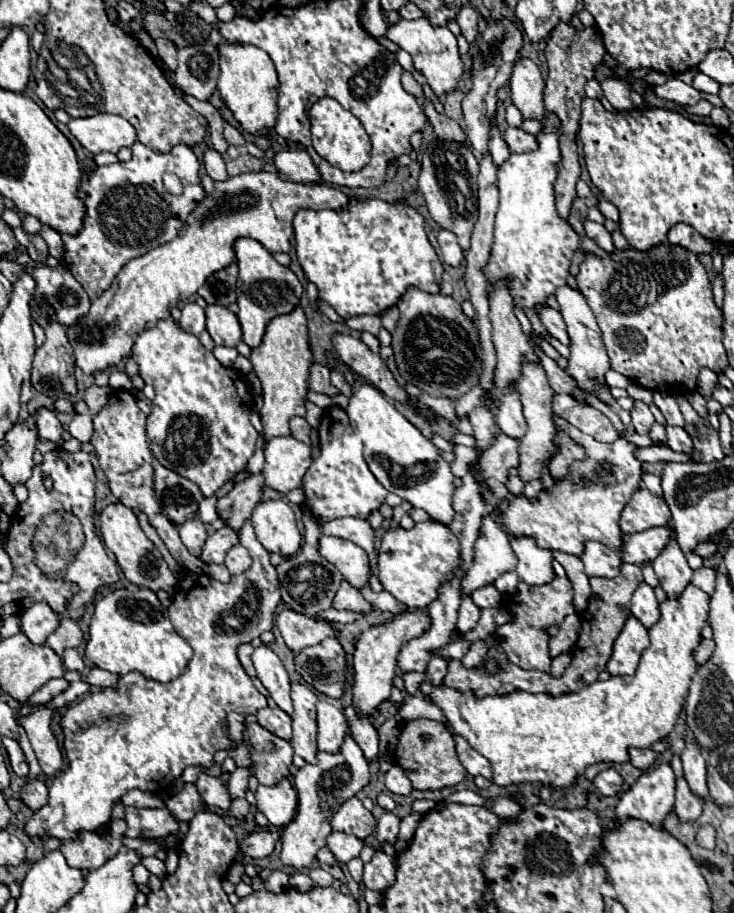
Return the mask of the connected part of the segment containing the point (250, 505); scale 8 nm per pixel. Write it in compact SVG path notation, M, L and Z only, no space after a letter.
M263 474L249 476L237 482L235 488L217 502L219 516L225 520L225 524L239 530L245 524L245 520L251 518L253 508L261 502L263 488L265 488Z

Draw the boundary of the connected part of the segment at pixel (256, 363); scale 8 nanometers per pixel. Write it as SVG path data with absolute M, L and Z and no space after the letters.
M297 306L293 314L277 316L273 322L269 322L263 342L253 348L249 356L253 364L253 372L261 380L263 386L263 408L261 408L261 424L263 424L263 448L273 436L289 436L289 420L293 416L305 416L305 400L309 390L309 366L313 364L313 352L309 346L309 334L307 334L307 320Z

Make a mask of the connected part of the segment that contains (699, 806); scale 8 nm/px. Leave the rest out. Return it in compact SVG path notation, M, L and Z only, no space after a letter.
M679 778L675 786L675 806L673 806L673 812L677 814L677 818L681 822L693 822L701 816L701 810L703 810L703 800L699 800L689 790L685 778Z

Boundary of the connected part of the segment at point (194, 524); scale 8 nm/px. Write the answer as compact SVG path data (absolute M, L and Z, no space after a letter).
M189 520L179 526L179 536L181 536L181 542L185 544L185 548L189 550L189 554L199 558L201 548L203 548L209 534L207 534L207 528L201 520Z

